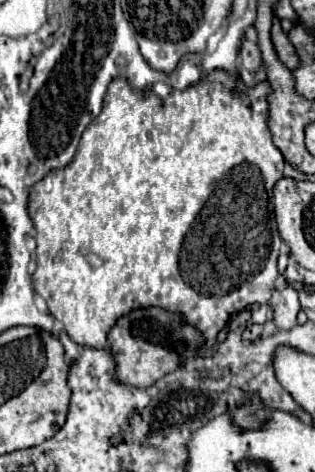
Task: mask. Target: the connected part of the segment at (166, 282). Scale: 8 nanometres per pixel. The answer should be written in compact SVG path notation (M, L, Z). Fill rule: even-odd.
M214 70L210 72L198 86L190 86L186 88L184 92L172 92L166 100L154 96L154 94L144 94L144 92L136 92L132 90L122 78L114 80L110 86L108 86L108 94L104 98L104 106L102 106L102 112L98 118L92 120L92 124L84 130L82 134L82 140L80 140L80 146L78 146L78 152L74 156L74 160L70 162L70 166L66 166L64 170L56 170L56 172L50 172L44 180L40 180L32 192L30 192L30 204L28 204L28 210L30 210L30 218L36 226L36 260L38 260L38 268L36 272L32 274L32 282L34 282L34 290L36 294L40 294L46 304L48 304L48 310L50 314L60 320L68 332L68 336L76 342L76 344L82 344L82 346L90 346L90 348L108 348L108 342L106 342L106 336L108 332L114 328L114 322L122 316L122 314L128 314L132 308L138 308L138 306L162 306L164 310L174 310L178 314L182 314L182 318L192 324L194 328L202 330L202 336L204 336L204 344L200 346L198 350L198 356L212 356L214 350L216 350L216 336L218 332L228 324L228 320L242 312L244 308L248 308L250 304L268 304L270 300L270 294L272 294L272 288L274 288L274 282L278 278L278 270L276 270L276 258L278 258L278 248L282 244L282 238L278 234L278 228L276 228L276 220L274 220L274 206L272 206L272 188L274 184L283 177L284 170L284 156L282 152L272 144L272 136L270 136L270 130L268 130L268 124L266 124L266 116L268 116L268 104L266 104L266 96L270 92L270 84L268 82L260 82L256 86L256 90L246 90L244 94L232 94L232 88L236 88L236 82L232 76L228 76L224 70Z

